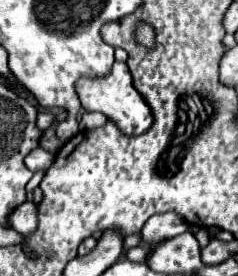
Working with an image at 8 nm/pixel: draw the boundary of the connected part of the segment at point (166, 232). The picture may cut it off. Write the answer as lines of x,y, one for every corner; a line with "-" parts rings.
160,213
146,221
146,225
142,227
142,239
146,243
158,243
184,231
188,231
188,223
178,213

